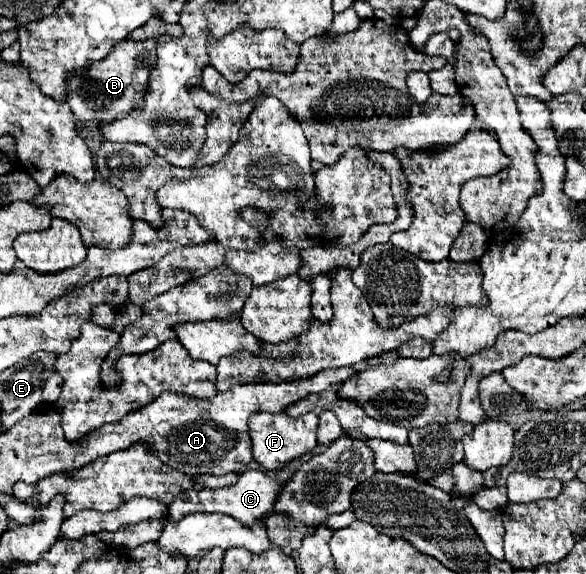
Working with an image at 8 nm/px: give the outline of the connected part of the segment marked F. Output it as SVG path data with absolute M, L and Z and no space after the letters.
M270 412L252 414L248 428L250 428L250 438L252 438L254 460L266 470L282 468L286 462L310 452L316 446L316 426L318 426L318 416L312 412L298 416L298 418L292 418L286 412L282 412L282 414L270 414Z

